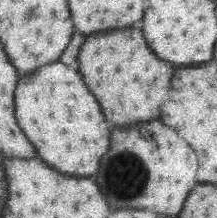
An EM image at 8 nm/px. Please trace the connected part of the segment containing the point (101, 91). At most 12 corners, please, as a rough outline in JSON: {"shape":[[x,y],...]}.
{"shape":[[141,25],[86,37],[78,65],[110,123],[160,117],[174,67]]}

